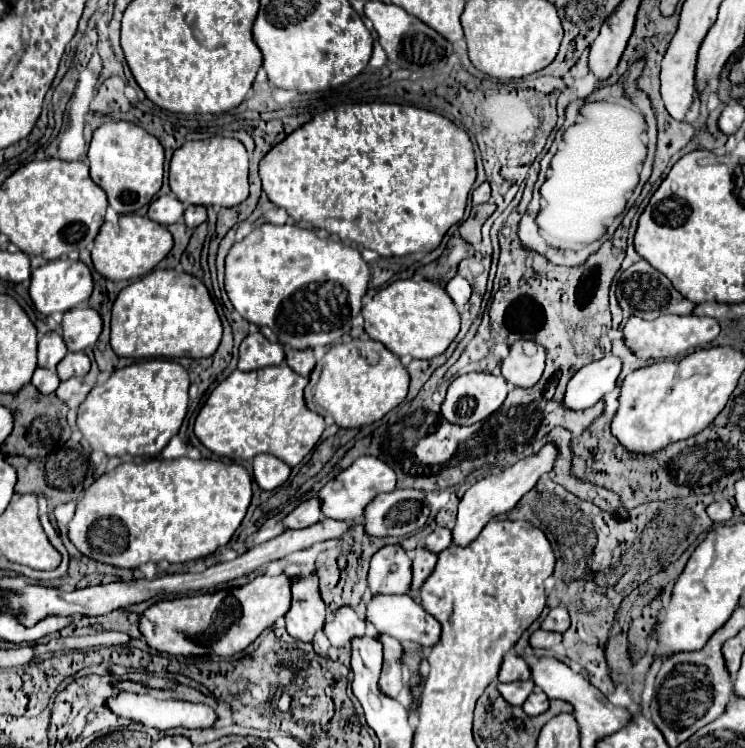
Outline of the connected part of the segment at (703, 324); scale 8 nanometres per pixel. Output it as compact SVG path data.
M664 315L664 317L658 317L654 321L644 321L644 319L634 317L624 327L624 341L636 357L642 357L642 359L650 359L650 357L670 359L670 357L676 357L680 353L686 353L692 347L714 341L718 337L718 333L720 333L720 323L712 317Z

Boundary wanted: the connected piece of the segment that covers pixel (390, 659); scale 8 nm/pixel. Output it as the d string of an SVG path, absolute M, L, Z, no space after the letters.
M378 635L378 639L382 641L384 645L384 665L382 665L382 673L380 673L380 691L386 695L386 697L392 697L396 699L402 691L402 665L400 665L400 653L402 653L402 647L396 639L392 637L384 637L384 635Z

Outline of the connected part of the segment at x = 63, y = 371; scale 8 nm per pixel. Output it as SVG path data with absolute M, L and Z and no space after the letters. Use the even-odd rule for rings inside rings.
M66 353L66 357L58 363L58 377L70 379L70 377L84 377L90 371L90 359L86 353Z

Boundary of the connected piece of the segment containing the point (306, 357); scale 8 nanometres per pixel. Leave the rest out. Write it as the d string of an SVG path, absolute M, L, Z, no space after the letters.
M290 349L286 353L286 363L300 375L308 377L316 365L316 357L314 357L314 351L312 349L304 349L304 351L298 351L298 349Z

